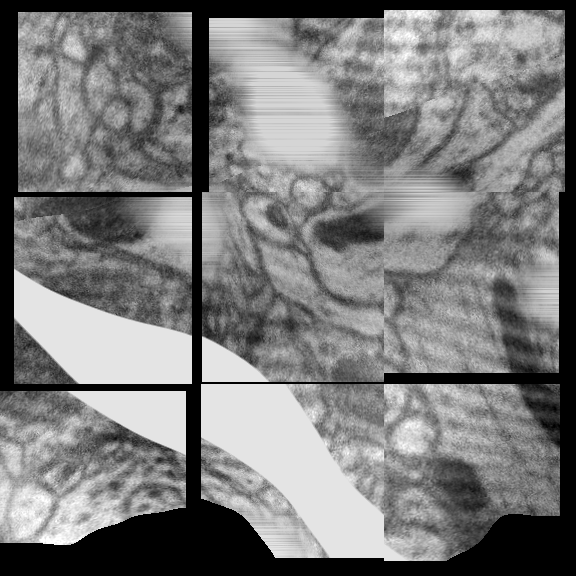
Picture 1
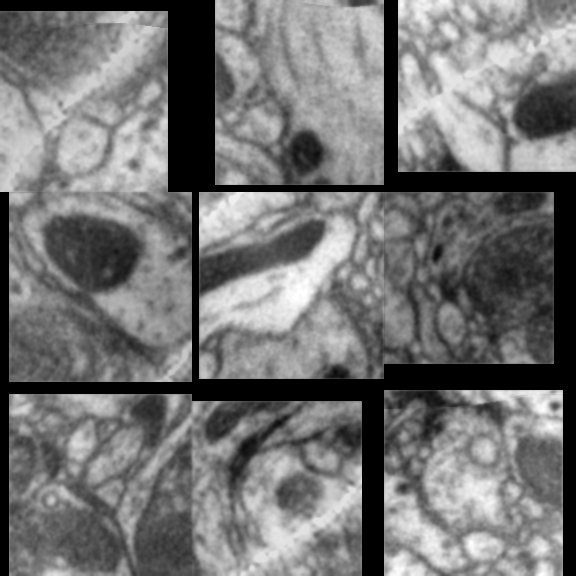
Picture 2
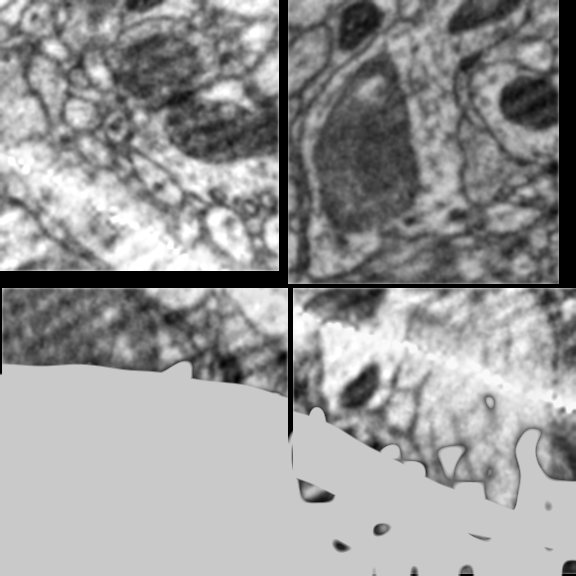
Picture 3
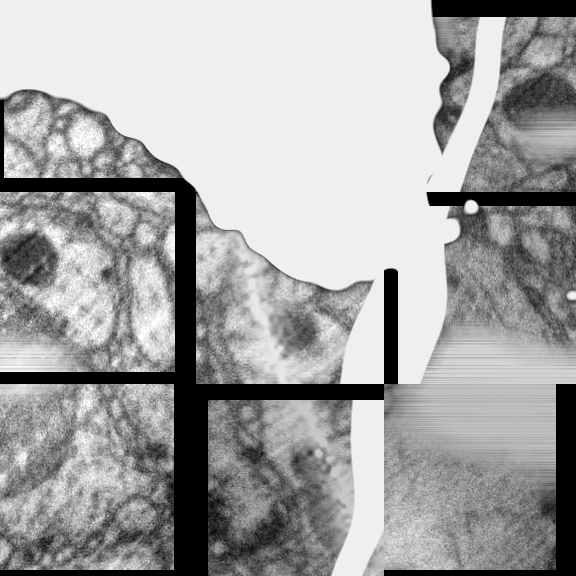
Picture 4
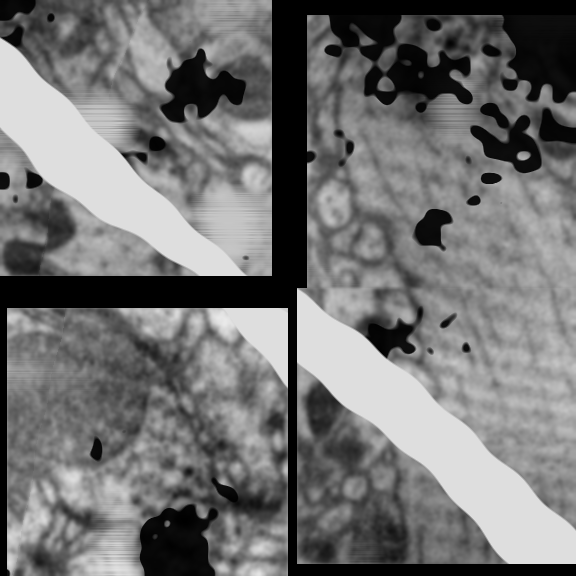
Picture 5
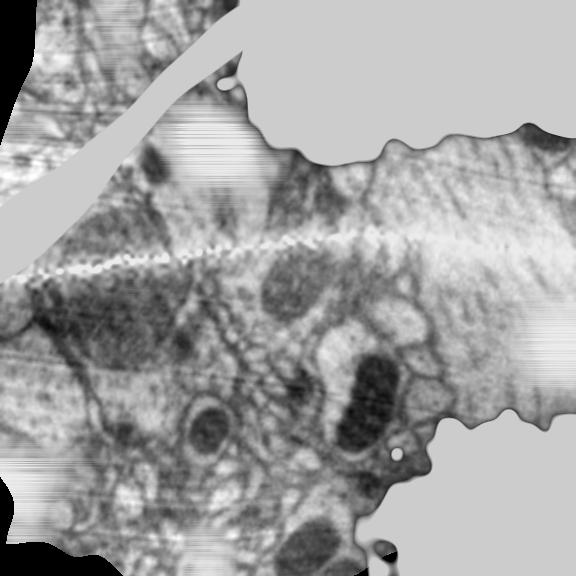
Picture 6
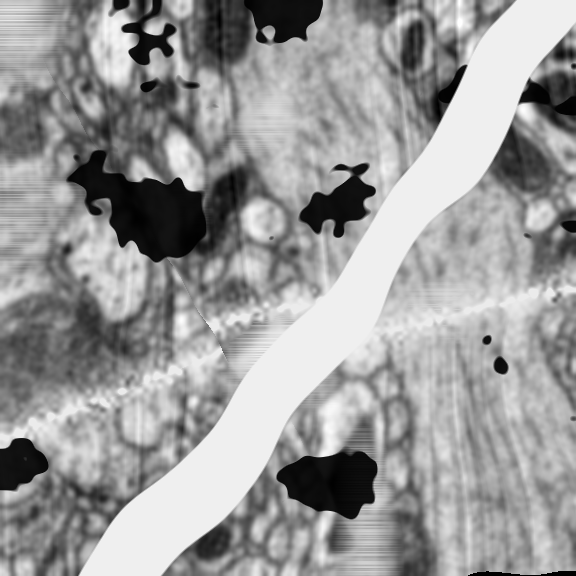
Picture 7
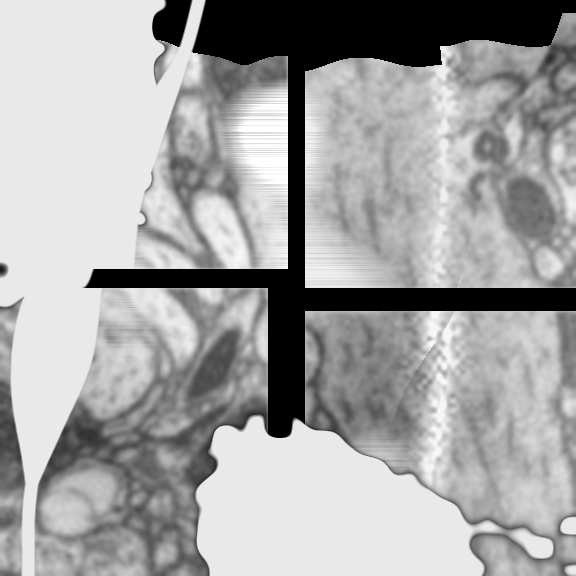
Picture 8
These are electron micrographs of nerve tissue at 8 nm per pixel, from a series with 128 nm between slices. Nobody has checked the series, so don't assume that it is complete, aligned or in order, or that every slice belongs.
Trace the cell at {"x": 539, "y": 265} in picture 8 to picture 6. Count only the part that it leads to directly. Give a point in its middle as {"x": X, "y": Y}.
{"x": 563, "y": 182}

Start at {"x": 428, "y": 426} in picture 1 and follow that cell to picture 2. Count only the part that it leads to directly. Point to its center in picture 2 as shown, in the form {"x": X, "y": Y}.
{"x": 264, "y": 125}

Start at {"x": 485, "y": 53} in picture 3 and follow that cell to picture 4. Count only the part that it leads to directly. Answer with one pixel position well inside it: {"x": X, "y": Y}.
{"x": 544, "y": 52}

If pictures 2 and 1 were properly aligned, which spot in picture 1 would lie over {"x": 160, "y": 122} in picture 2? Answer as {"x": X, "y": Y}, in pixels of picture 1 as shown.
{"x": 119, "y": 487}

